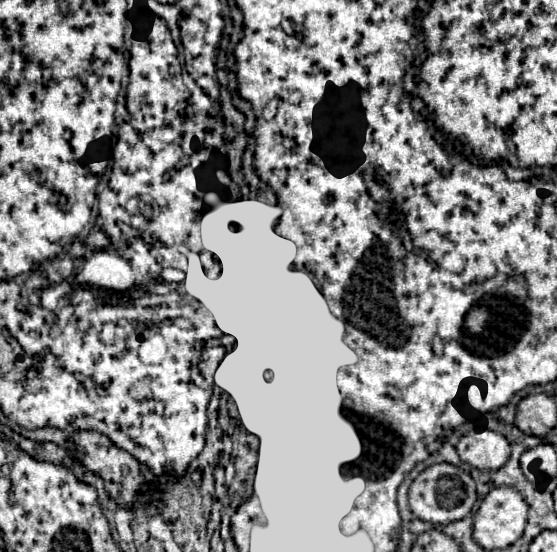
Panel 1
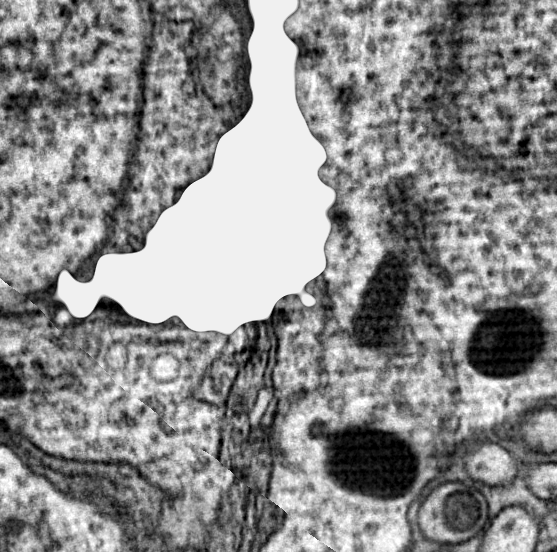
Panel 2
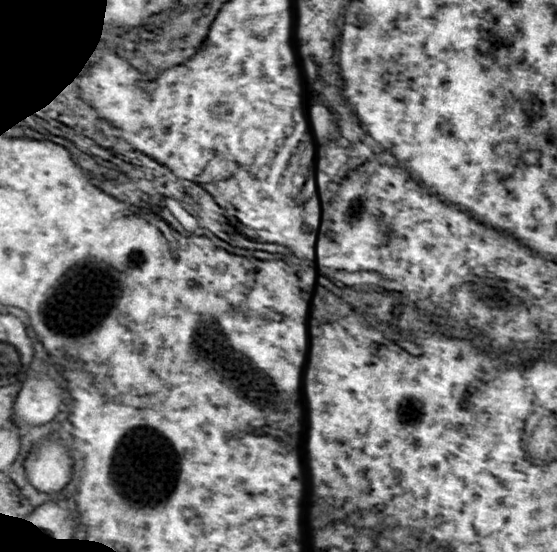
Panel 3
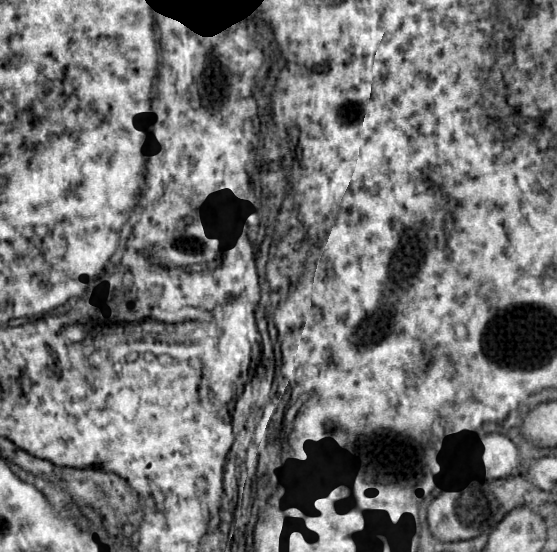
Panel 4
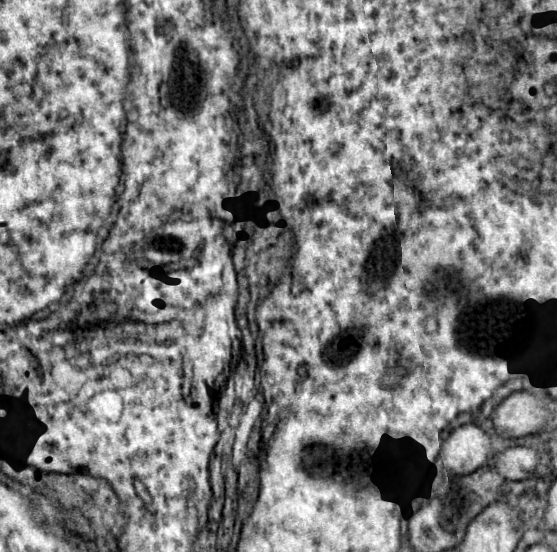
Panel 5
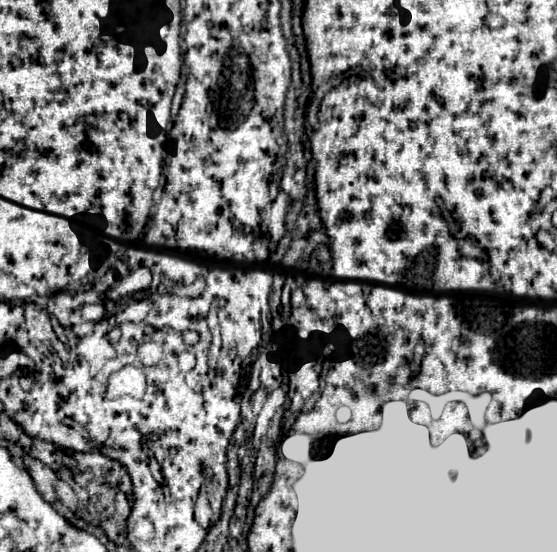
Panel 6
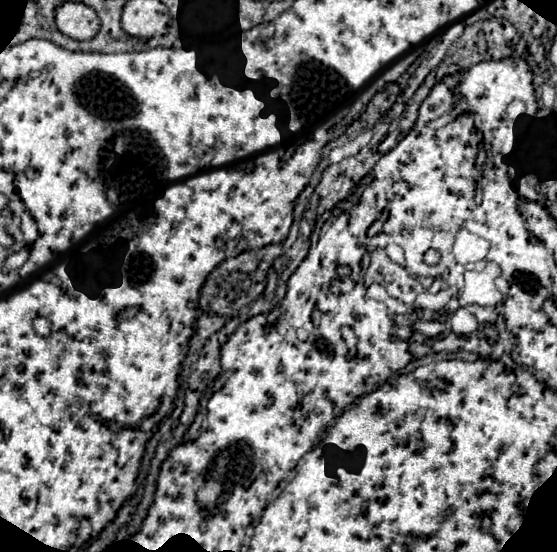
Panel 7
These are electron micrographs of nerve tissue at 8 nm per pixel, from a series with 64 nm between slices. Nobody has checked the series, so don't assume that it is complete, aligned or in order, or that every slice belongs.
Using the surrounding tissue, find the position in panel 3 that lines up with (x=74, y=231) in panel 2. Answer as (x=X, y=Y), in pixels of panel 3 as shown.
(x=387, y=109)

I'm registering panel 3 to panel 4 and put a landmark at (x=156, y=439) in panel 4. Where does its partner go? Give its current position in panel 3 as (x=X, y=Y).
(x=207, y=106)

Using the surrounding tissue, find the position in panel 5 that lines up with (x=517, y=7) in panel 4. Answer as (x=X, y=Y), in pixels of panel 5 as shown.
(x=475, y=0)

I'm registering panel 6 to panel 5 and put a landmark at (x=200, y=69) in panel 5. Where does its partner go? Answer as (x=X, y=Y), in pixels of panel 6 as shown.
(x=250, y=75)

